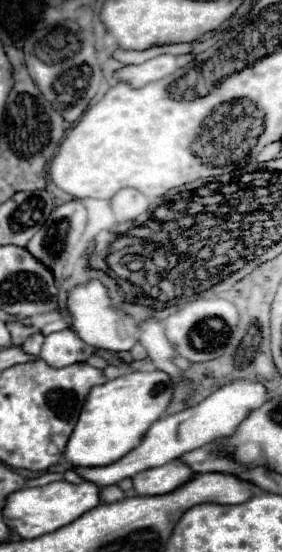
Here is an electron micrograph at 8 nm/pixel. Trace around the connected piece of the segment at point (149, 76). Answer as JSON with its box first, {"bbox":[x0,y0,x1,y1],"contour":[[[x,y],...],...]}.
{"bbox":[116,54,194,88],"contour":[[[164,54],[164,56],[152,58],[144,64],[138,64],[138,66],[124,66],[120,72],[116,72],[116,78],[132,84],[134,88],[140,88],[148,82],[154,82],[158,78],[174,74],[174,70],[184,68],[192,60],[194,60],[194,54],[182,54],[182,56]]]}

